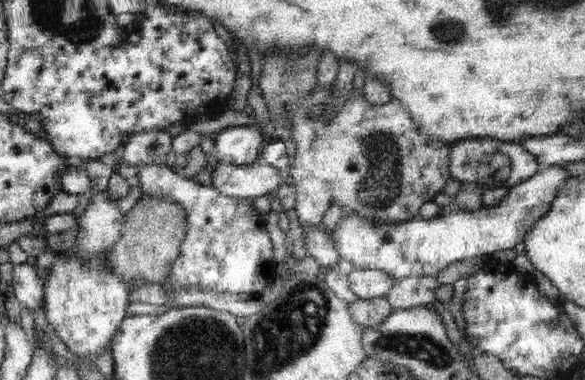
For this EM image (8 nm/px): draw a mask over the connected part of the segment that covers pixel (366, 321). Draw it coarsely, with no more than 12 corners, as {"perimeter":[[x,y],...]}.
{"perimeter":[[387,296],[349,304],[354,322],[378,326],[394,311]]}

